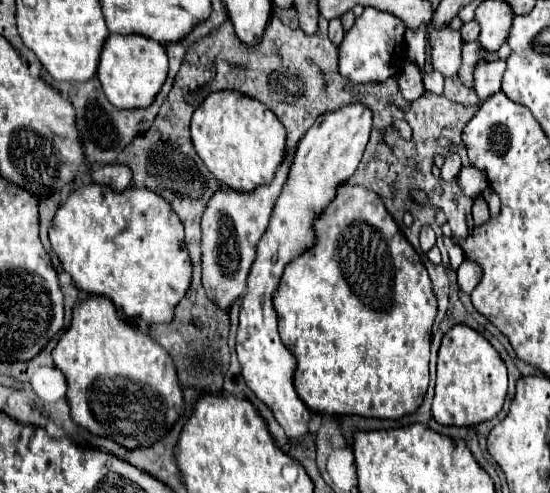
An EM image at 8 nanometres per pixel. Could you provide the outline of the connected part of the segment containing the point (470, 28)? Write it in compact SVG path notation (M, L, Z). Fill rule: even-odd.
M471 20L471 22L463 24L461 36L463 36L463 40L467 40L467 42L477 40L477 38L479 38L479 24L477 24L477 20Z

